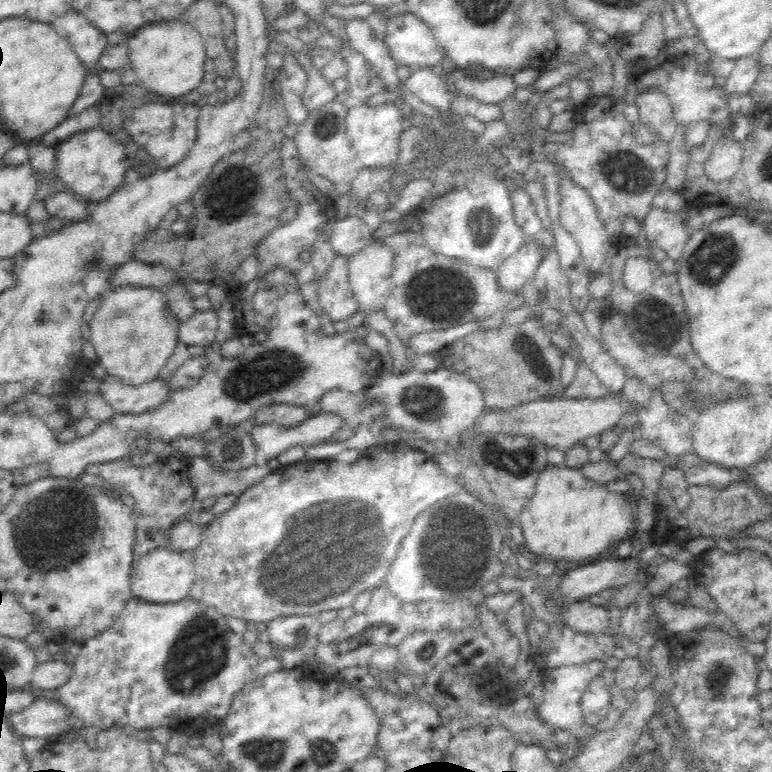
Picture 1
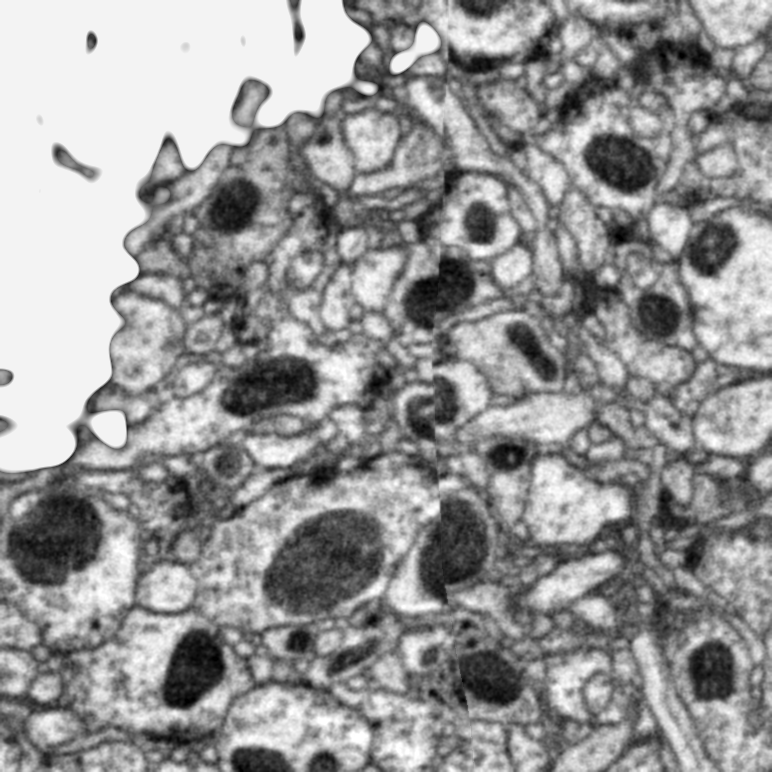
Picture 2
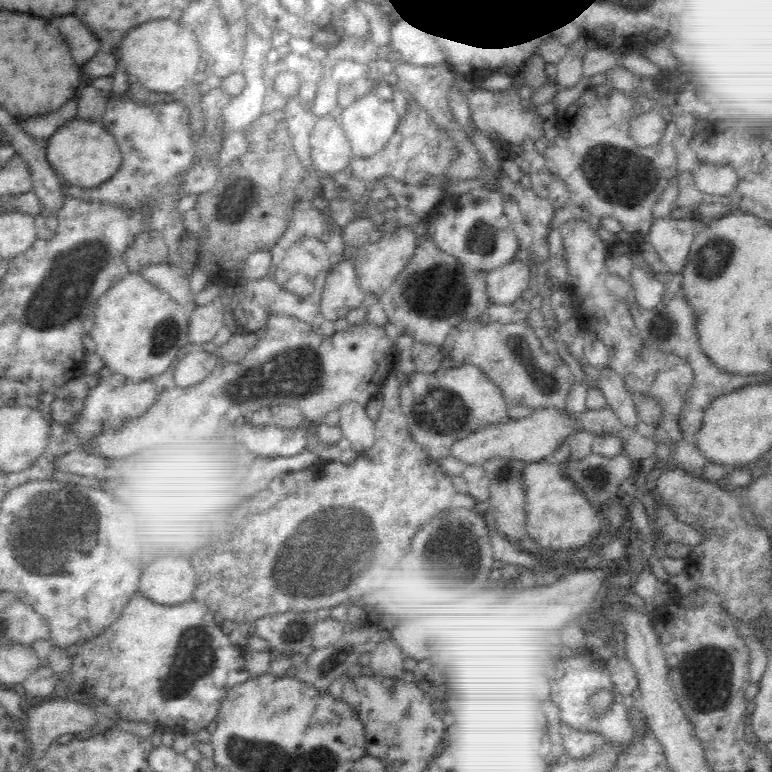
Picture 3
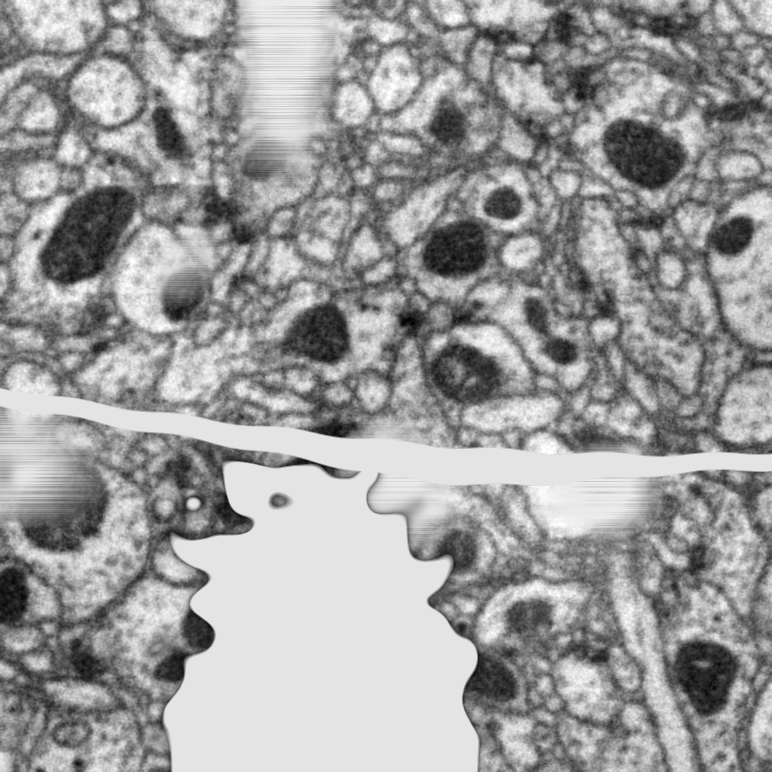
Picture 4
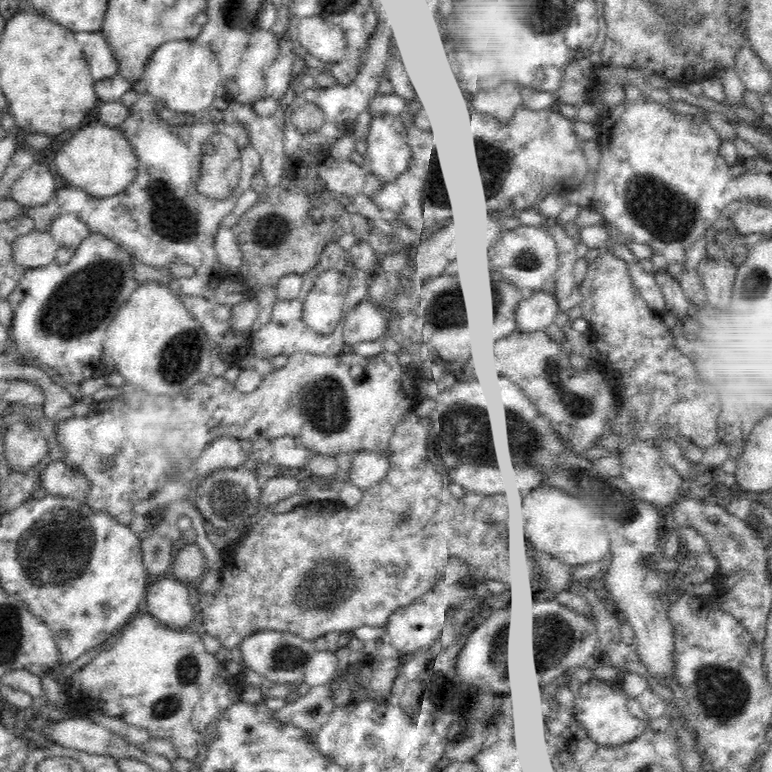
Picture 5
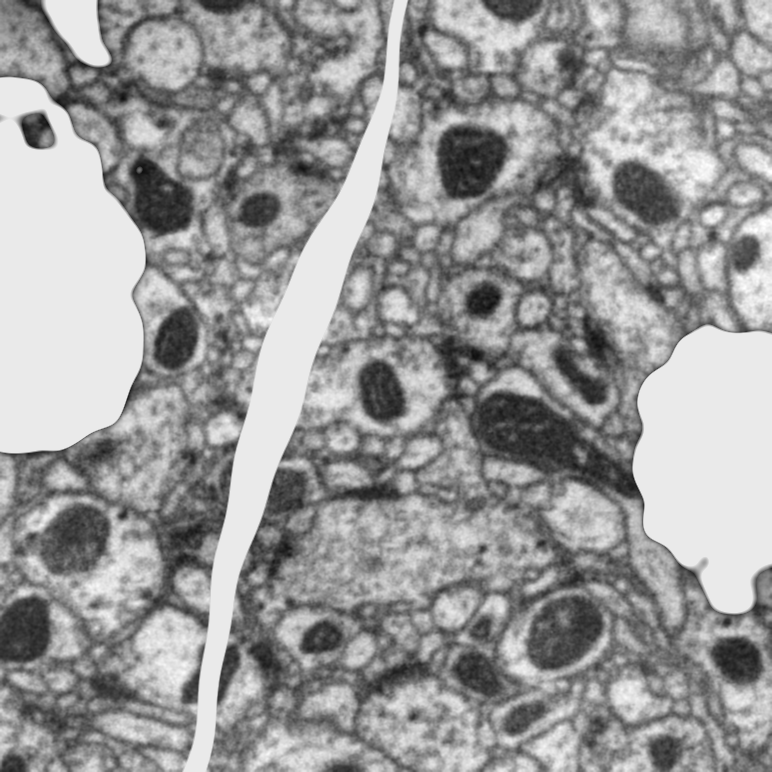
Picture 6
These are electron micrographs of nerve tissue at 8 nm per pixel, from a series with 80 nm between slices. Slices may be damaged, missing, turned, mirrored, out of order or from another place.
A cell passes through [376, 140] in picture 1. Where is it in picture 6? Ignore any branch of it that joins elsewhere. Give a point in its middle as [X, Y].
[402, 105]

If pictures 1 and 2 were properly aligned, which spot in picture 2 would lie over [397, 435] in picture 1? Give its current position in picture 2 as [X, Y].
[398, 445]

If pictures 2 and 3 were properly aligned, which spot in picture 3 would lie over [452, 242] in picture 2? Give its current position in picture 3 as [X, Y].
[453, 252]

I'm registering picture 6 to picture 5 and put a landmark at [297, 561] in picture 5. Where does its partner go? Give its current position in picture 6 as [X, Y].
[348, 543]

